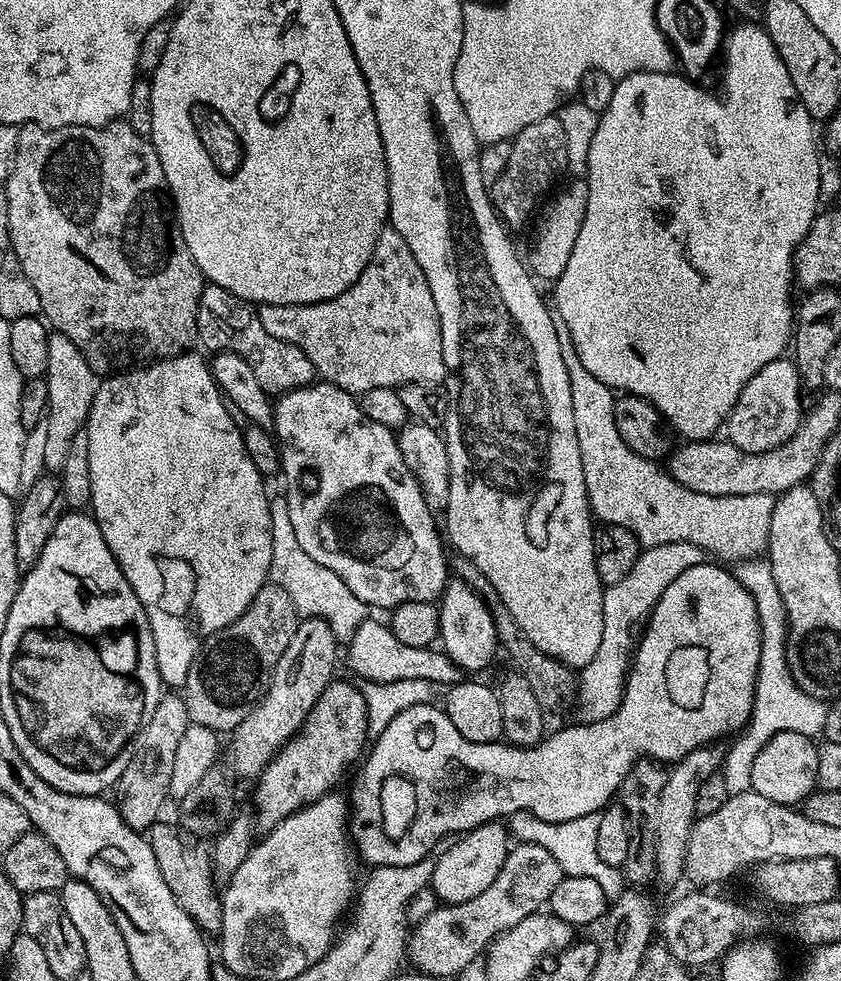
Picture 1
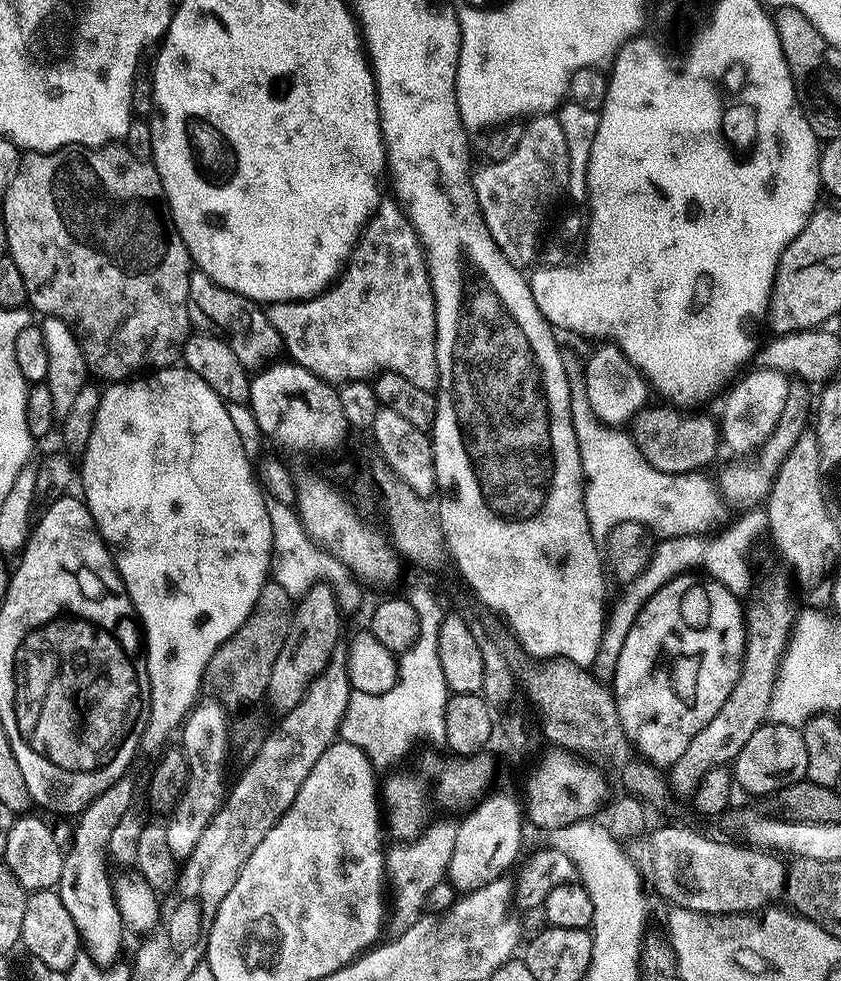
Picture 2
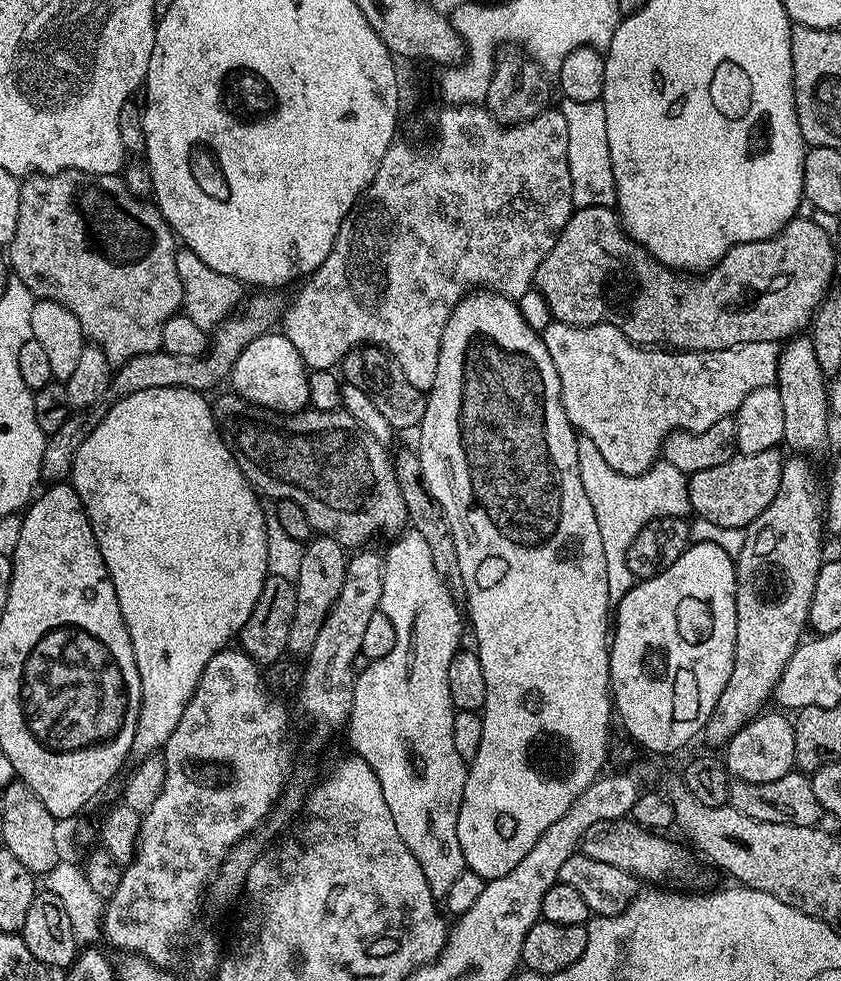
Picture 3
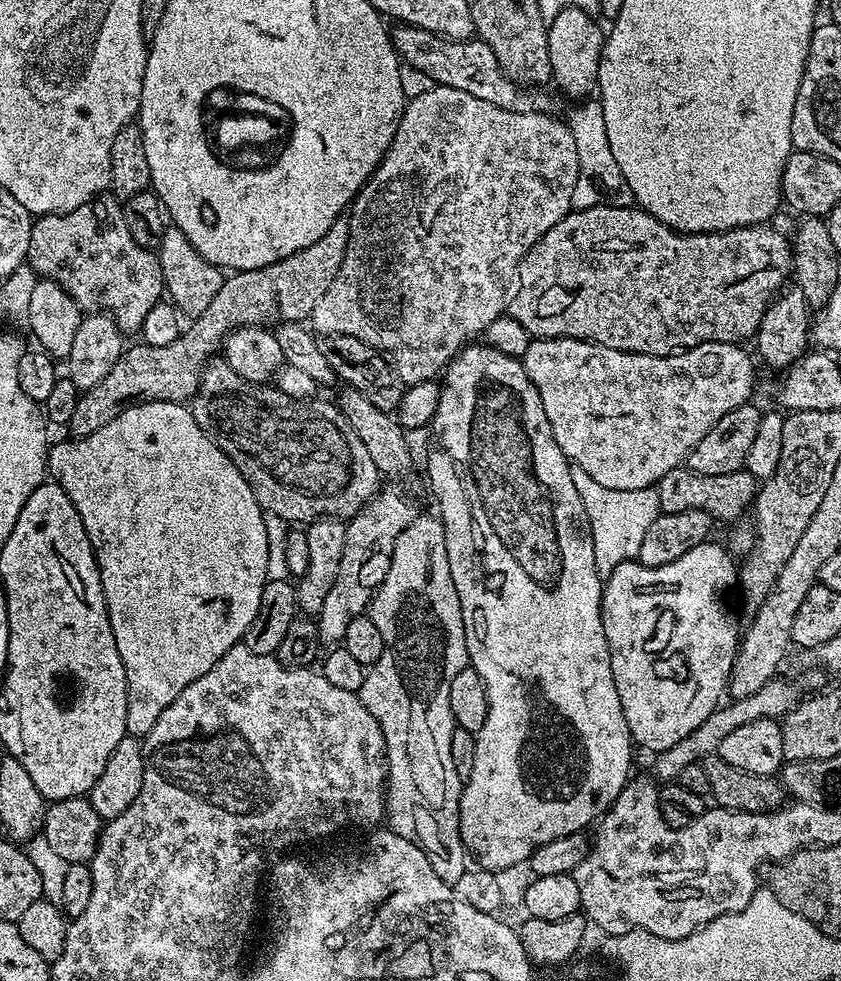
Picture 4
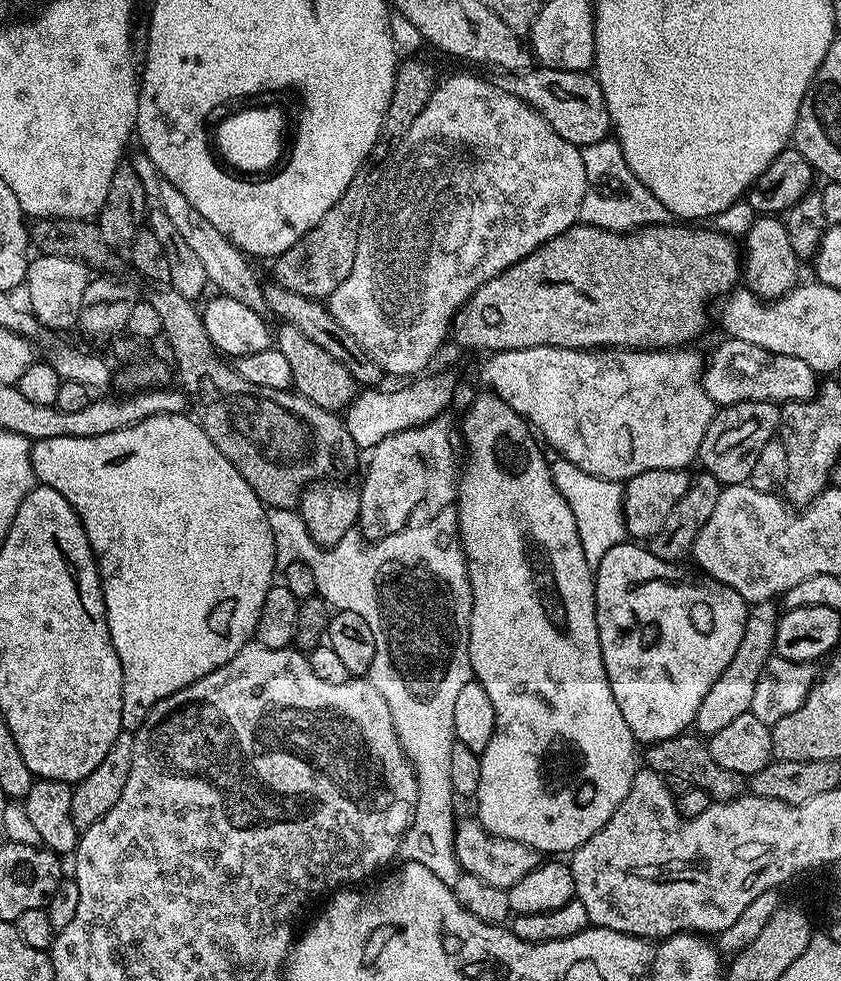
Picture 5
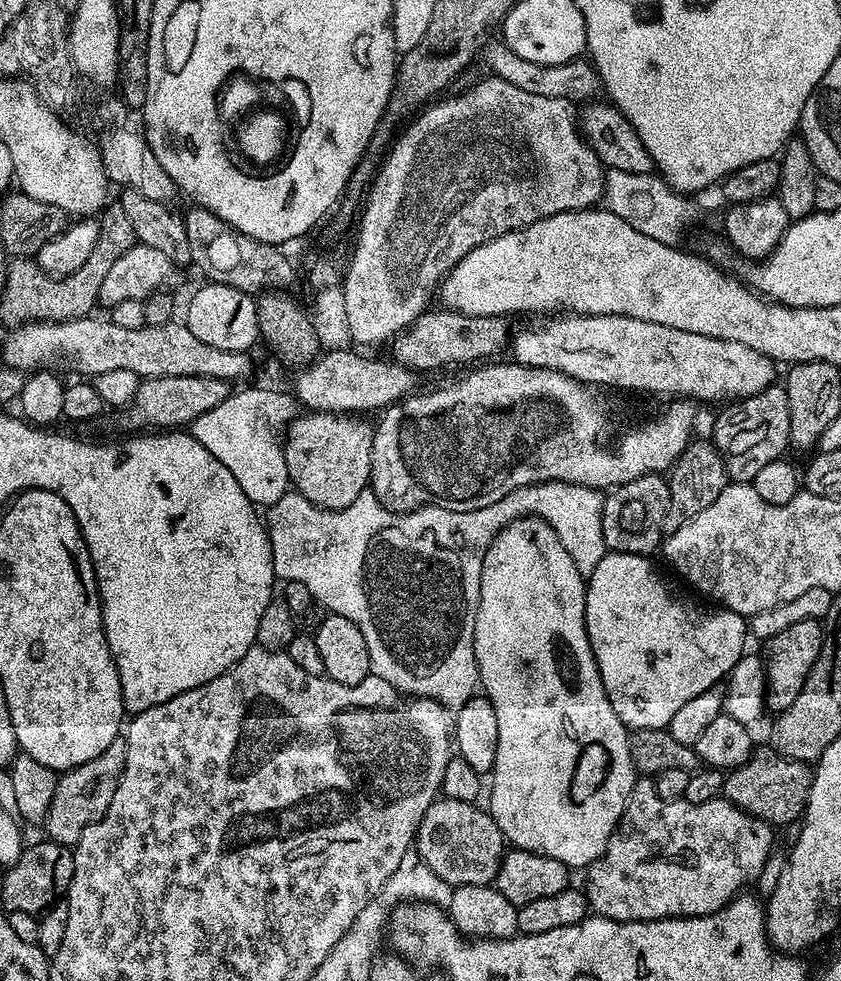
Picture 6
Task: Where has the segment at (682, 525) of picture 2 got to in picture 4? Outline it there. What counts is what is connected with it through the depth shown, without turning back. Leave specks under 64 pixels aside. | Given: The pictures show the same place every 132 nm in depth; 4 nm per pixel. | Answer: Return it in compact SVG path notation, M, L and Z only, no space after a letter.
M573 467L572 477L578 494L582 494L582 506L586 506L586 518L594 538L594 566L598 566L601 578L609 576L627 560L636 560L640 554L642 538L650 530L650 522L662 515L655 487L642 490L610 490L598 486L594 478L582 468Z

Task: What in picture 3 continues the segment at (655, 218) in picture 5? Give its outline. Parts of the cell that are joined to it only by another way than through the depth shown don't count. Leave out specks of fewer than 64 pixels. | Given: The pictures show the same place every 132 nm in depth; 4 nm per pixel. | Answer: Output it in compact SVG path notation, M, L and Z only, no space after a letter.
M561 99L558 110L566 118L566 158L570 170L573 209L602 206L616 208L614 166L610 158L610 138L606 138L606 110L600 100L570 102Z

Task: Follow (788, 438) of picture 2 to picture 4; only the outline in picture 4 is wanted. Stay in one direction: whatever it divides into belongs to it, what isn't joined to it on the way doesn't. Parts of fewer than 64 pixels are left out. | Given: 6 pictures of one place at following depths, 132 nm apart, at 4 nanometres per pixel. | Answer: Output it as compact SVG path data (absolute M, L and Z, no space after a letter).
M681 466L670 470L670 474L666 474L655 485L658 494L658 502L660 503L661 513L669 512L670 514L678 514L682 510L702 510L706 514L710 514L713 521L732 520L736 522L741 519L740 516L744 511L753 507L758 491L758 481L747 470L741 470L734 474L698 474L693 468Z

